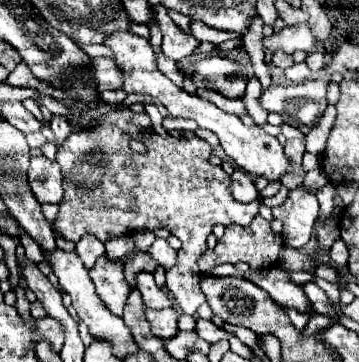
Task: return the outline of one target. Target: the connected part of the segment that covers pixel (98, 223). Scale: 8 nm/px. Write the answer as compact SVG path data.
M128 108L112 110L110 114L94 120L88 130L82 132L73 131L64 146L58 150L58 164L64 174L64 198L60 200L60 212L56 216L56 222L52 224L54 232L62 234L66 240L78 242L84 234L96 234L100 240L108 240L110 236L124 236L134 230L148 230L148 224L152 228L164 226L174 236L182 240L182 250L178 250L178 262L176 266L166 270L166 286L174 295L183 313L193 316L199 306L206 301L200 289L200 276L198 272L198 256L206 252L206 238L210 236L214 224L240 224L246 226L254 220L258 210L262 208L262 200L256 198L250 204L240 204L230 196L230 176L222 170L222 166L212 166L208 158L212 152L212 146L198 138L174 138L174 136L160 136L152 134L148 140L142 140L148 146L146 154L136 154L128 146L128 136L140 138L140 130L152 130L150 118L146 114L134 114Z

